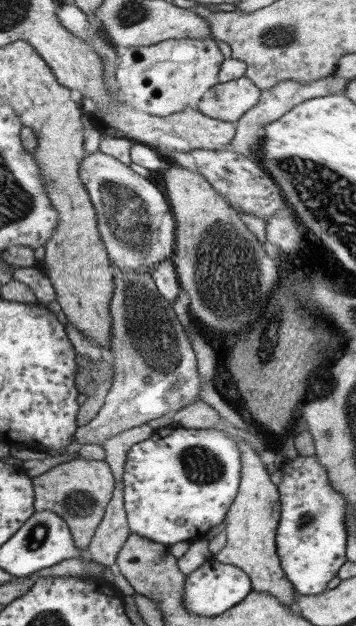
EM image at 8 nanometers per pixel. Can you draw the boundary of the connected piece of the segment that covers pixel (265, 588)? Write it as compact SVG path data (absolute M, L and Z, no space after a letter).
M229 438L235 441L239 449L241 472L235 498L222 521L225 523L225 545L212 557L220 563L235 565L246 573L251 591L270 593L282 606L293 608L296 591L279 566L275 548L275 529L280 507L277 487L268 479L269 474L251 445L244 439Z

